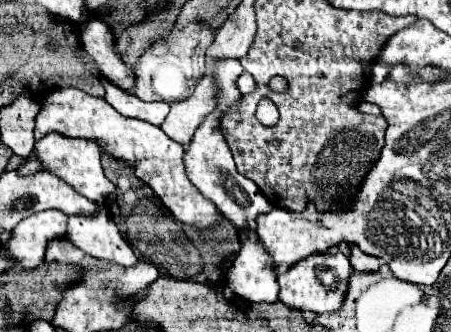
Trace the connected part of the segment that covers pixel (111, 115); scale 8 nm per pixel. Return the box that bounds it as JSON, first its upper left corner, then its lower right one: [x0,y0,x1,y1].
[35,88,221,230]

